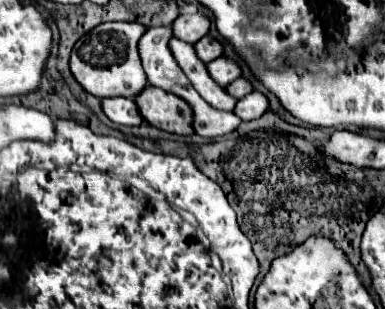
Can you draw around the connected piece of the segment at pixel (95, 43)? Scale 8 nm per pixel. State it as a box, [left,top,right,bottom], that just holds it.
[70,21,148,97]

